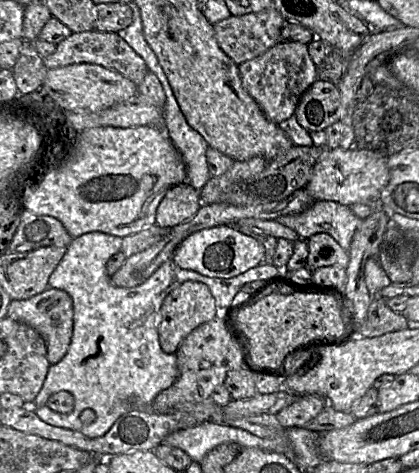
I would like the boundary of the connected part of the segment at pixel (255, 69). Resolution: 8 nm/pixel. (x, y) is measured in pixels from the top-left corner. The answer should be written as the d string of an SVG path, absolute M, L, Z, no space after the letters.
M281 41L262 55L238 65L243 87L276 124L295 113L301 96L318 79L317 65L310 57L307 45Z

